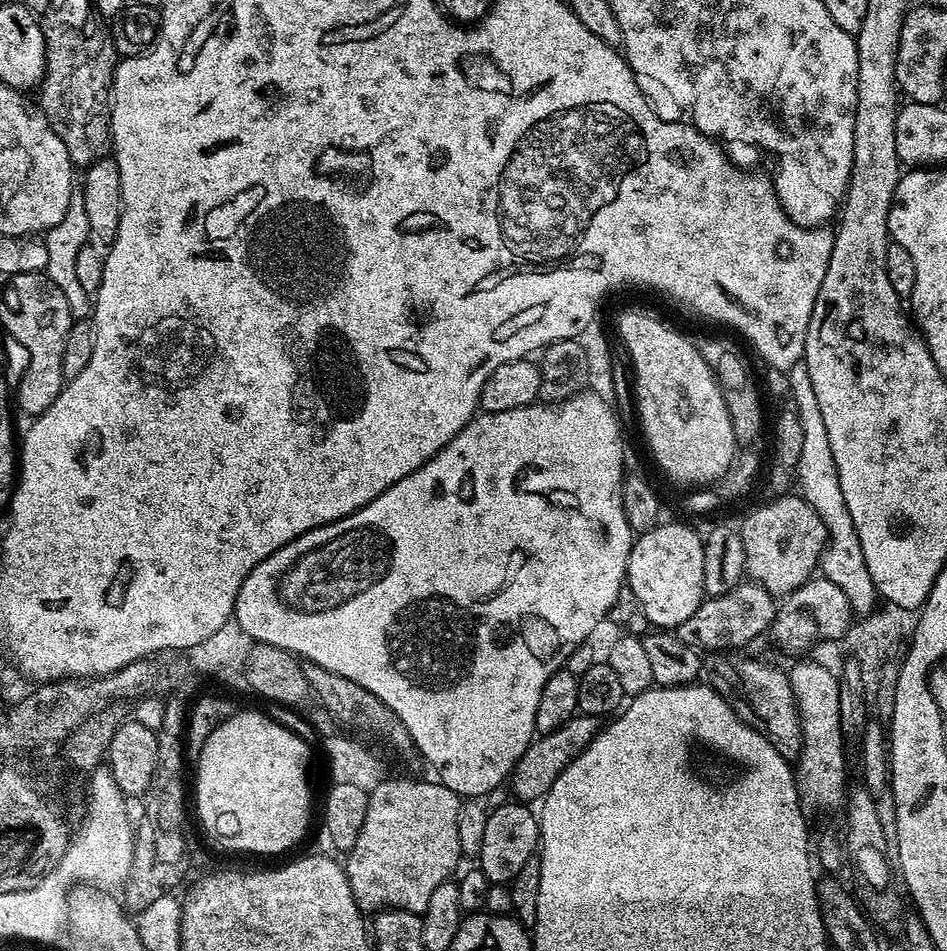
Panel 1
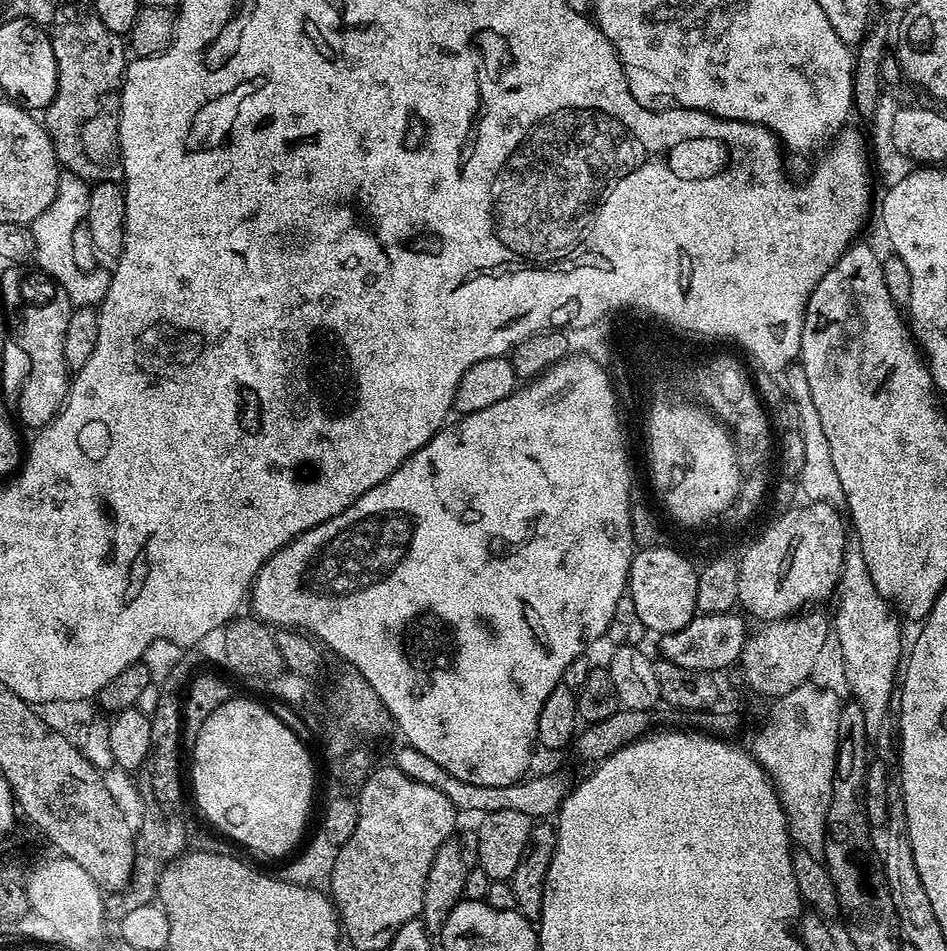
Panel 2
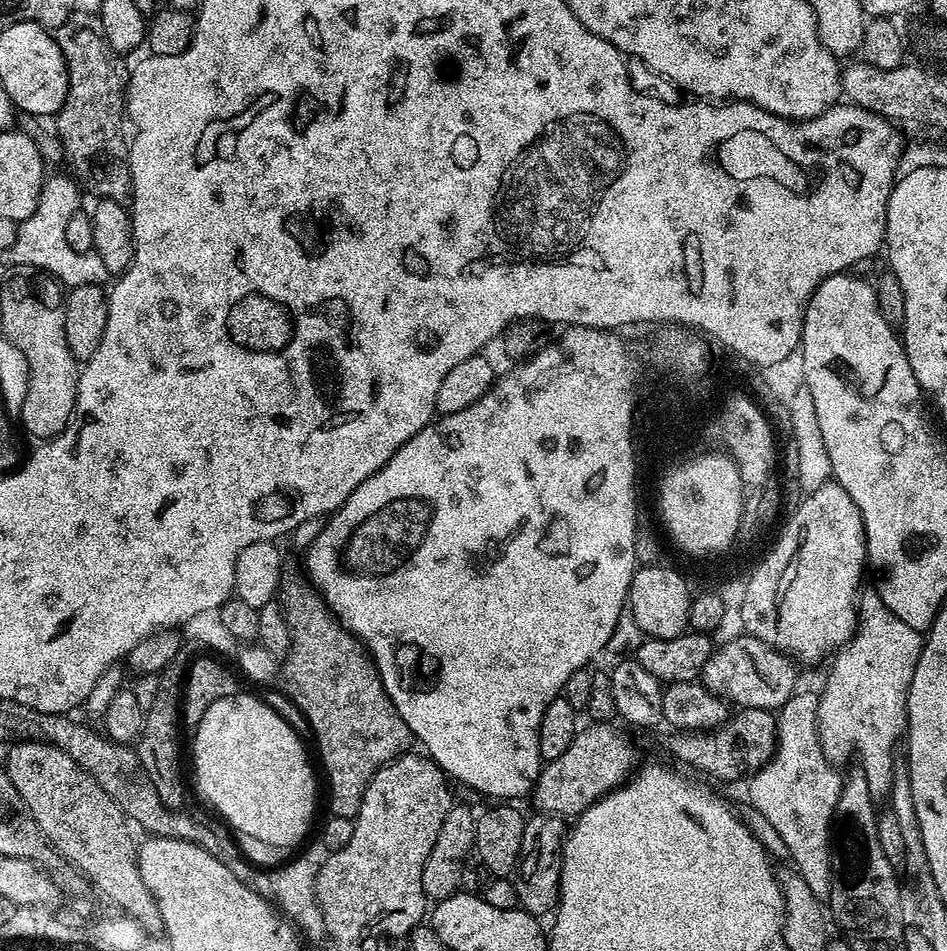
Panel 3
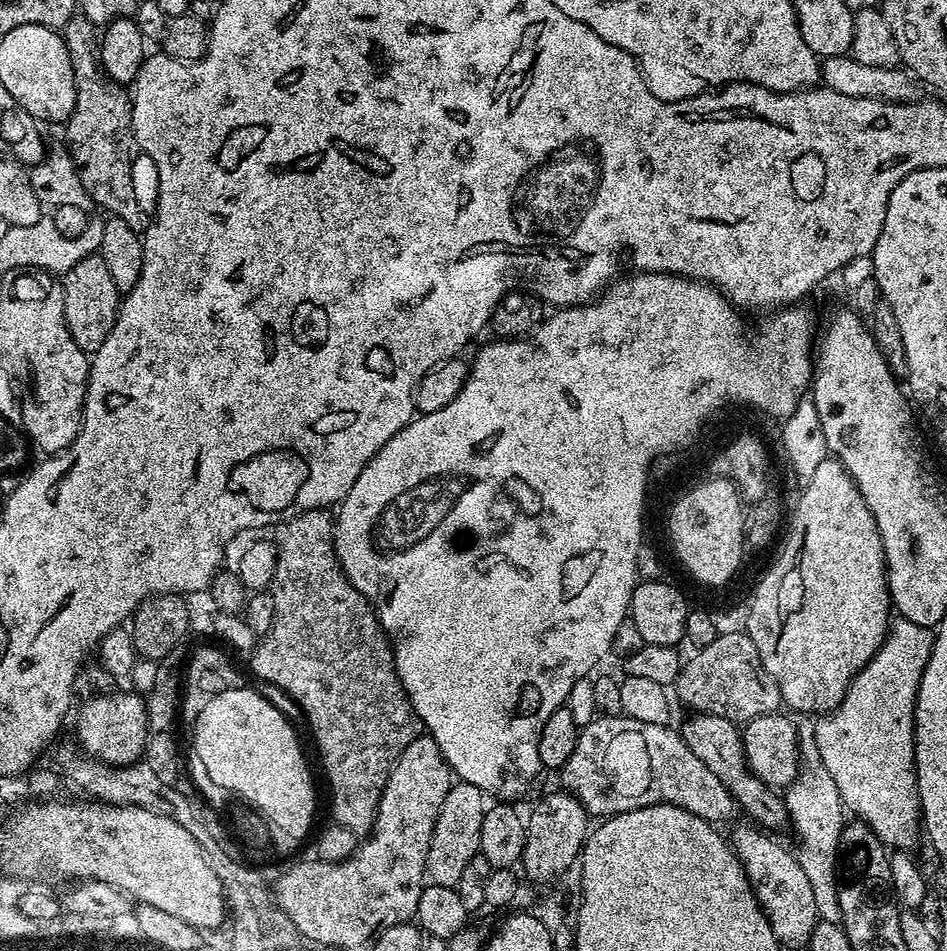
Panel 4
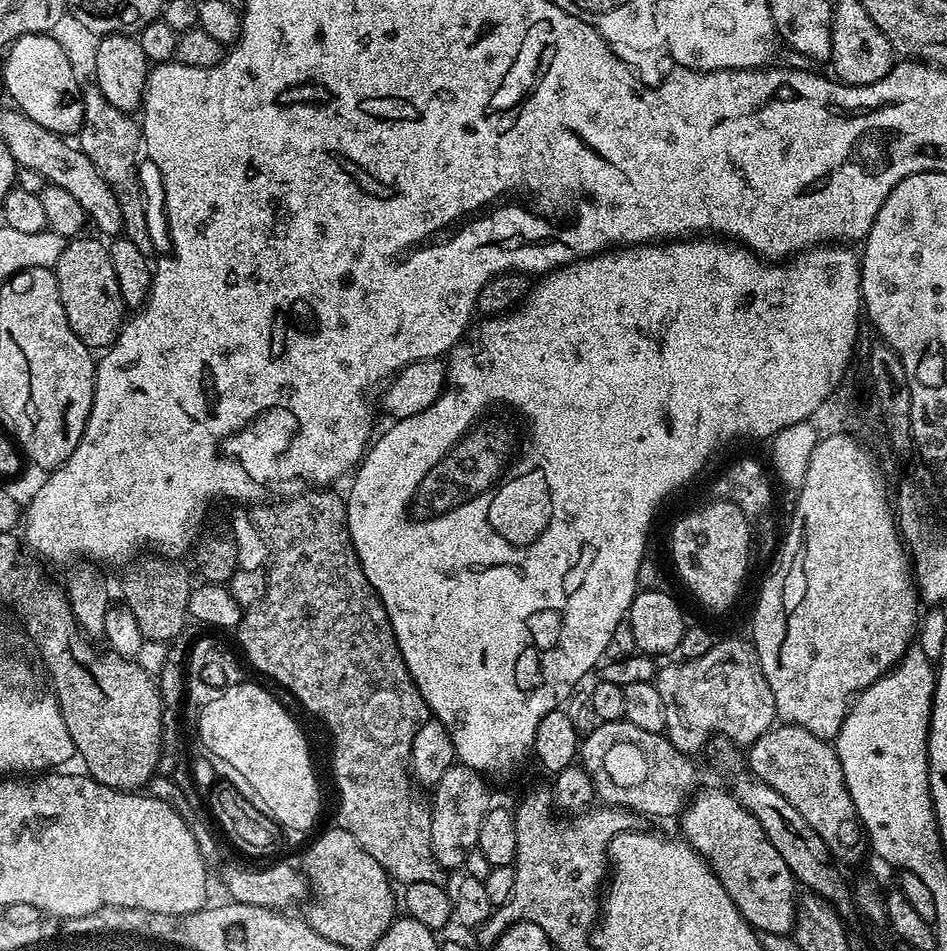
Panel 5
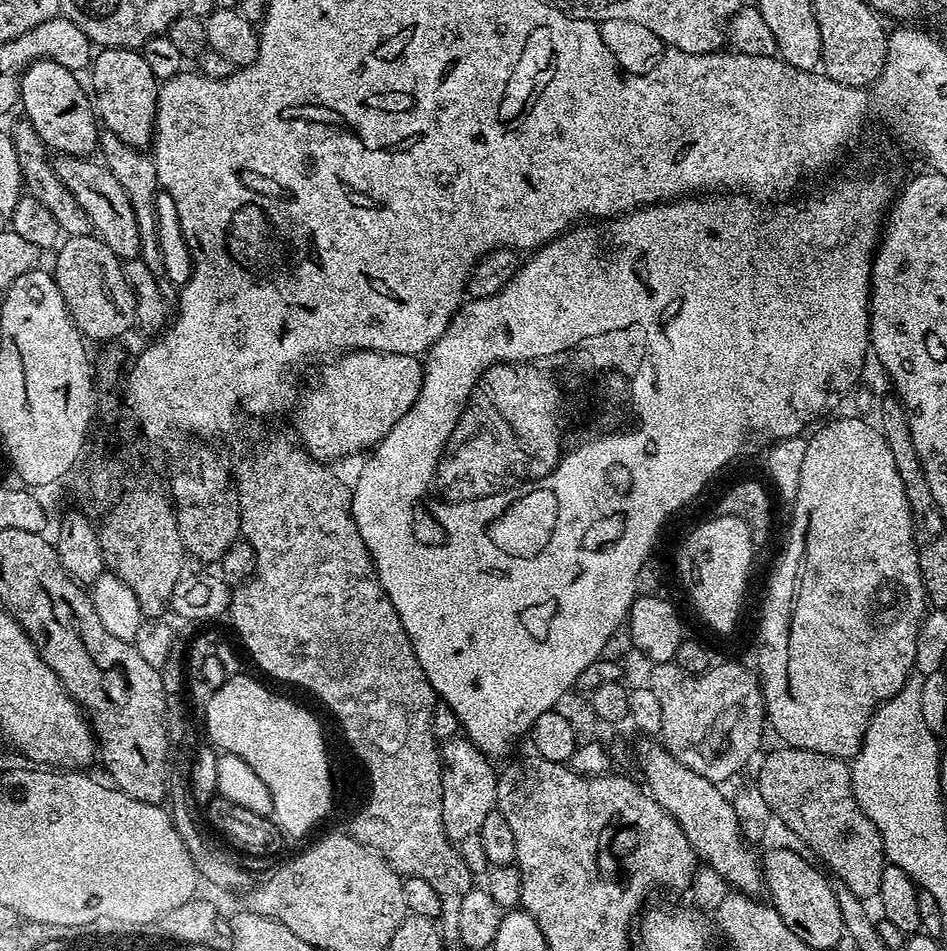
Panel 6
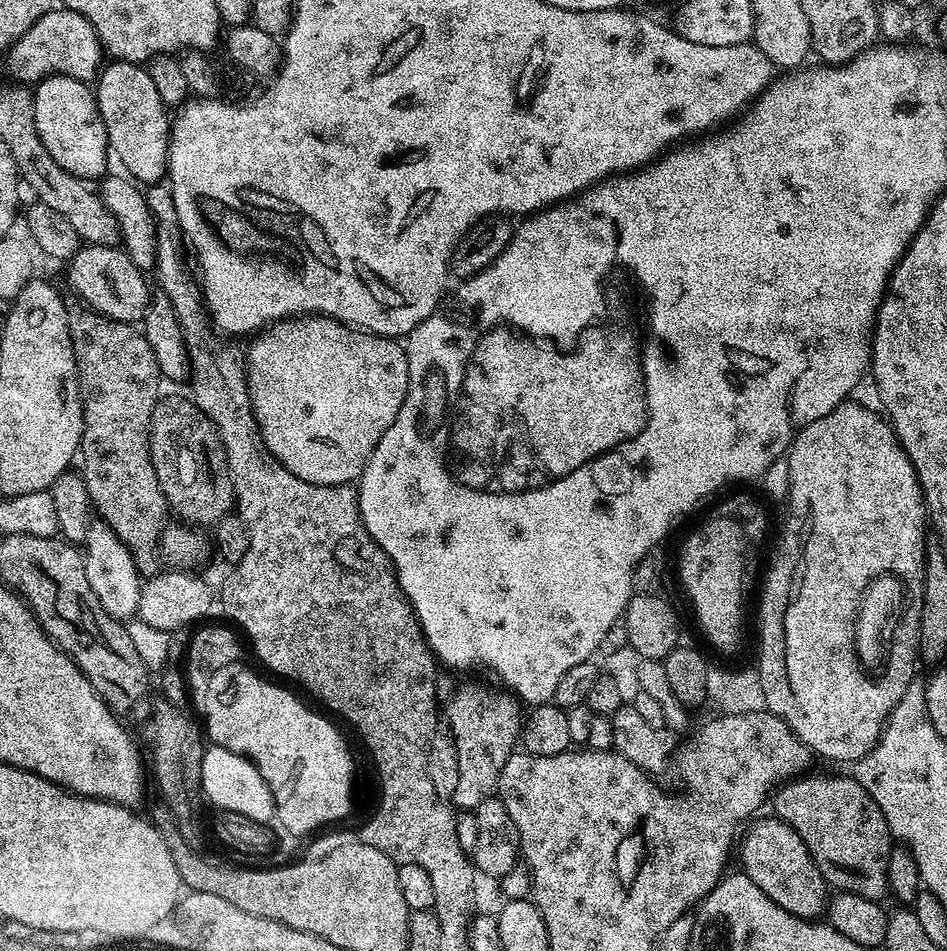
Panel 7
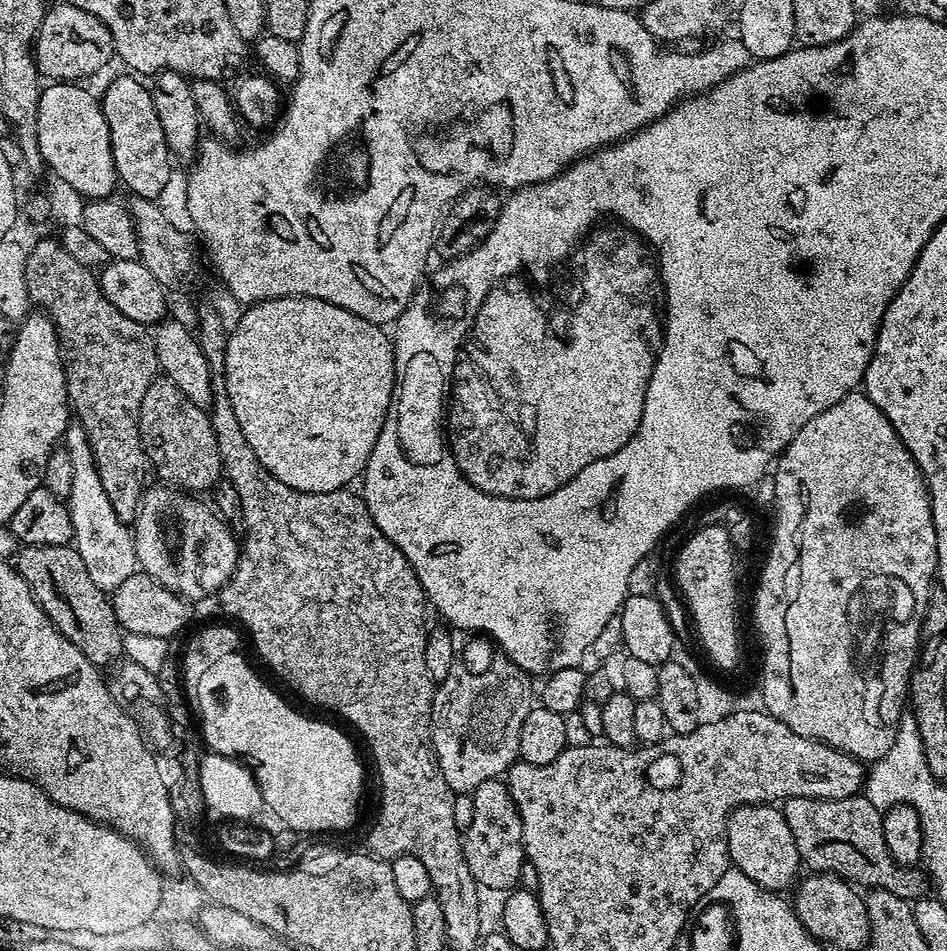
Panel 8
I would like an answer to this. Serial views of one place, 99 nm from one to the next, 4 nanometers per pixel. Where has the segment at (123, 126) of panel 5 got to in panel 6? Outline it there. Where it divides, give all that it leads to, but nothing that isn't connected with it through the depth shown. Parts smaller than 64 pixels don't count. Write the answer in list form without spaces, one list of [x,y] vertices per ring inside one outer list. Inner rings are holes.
[[[105,131],[99,137],[98,152],[104,155],[101,156],[103,163],[107,164],[108,169],[114,174],[114,178],[118,178],[118,182],[122,182],[122,190],[126,190],[126,194],[132,203],[132,209],[138,222],[138,234],[140,235],[139,259],[144,260],[146,266],[150,266],[150,270],[156,272],[156,281],[162,290],[164,301],[170,306],[175,305],[178,300],[177,285],[172,285],[171,278],[163,272],[164,252],[160,249],[160,224],[156,221],[155,204],[156,192],[158,193],[158,181],[156,179],[153,157],[145,154],[143,151],[131,148],[126,142],[122,142],[120,138],[109,131]]]

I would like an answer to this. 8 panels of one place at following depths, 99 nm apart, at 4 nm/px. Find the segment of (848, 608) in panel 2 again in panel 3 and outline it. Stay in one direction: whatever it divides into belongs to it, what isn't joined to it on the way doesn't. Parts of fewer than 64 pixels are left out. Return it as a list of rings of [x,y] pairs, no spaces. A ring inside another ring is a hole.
[[[868,586],[859,593],[858,596],[858,619],[856,621],[856,632],[851,638],[848,639],[848,643],[843,648],[839,649],[831,657],[830,663],[832,663],[832,669],[828,672],[828,681],[824,684],[824,692],[819,693],[819,700],[817,702],[817,734],[820,739],[822,752],[832,765],[841,766],[841,764],[847,765],[852,755],[855,754],[858,759],[858,767],[866,774],[866,782],[873,797],[884,798],[887,797],[890,790],[890,782],[892,781],[892,765],[894,763],[894,757],[892,757],[892,751],[896,748],[896,743],[901,743],[902,737],[905,735],[908,726],[908,691],[912,685],[912,679],[914,678],[914,666],[918,662],[918,658],[922,654],[924,649],[924,636],[921,633],[914,631],[910,626],[906,626],[906,622],[902,622],[902,618],[898,618],[898,614],[894,614],[894,610],[890,610],[890,606],[886,606],[886,602],[882,602],[882,598],[877,594],[875,587]]]

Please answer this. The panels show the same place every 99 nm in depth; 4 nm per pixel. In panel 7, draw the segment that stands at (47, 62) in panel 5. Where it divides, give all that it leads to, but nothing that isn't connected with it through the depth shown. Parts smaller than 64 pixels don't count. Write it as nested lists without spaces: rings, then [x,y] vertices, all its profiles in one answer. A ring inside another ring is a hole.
[[[46,76],[35,85],[32,92],[32,109],[36,132],[42,138],[50,158],[70,174],[81,178],[105,175],[104,167],[110,160],[108,135],[102,114],[96,105],[95,91],[85,81],[69,76]]]

